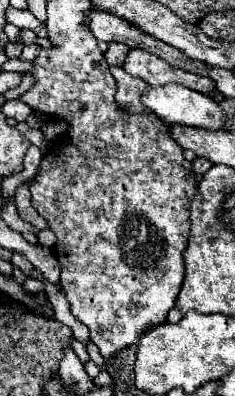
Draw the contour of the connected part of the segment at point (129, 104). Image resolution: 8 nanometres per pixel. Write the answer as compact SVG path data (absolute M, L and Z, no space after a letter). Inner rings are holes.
M111 66L111 74L117 80L117 94L115 100L117 104L121 104L123 108L127 108L129 114L137 114L137 112L149 112L143 104L141 104L141 94L147 88L147 84L141 78L135 78L131 74L127 74L121 66Z

